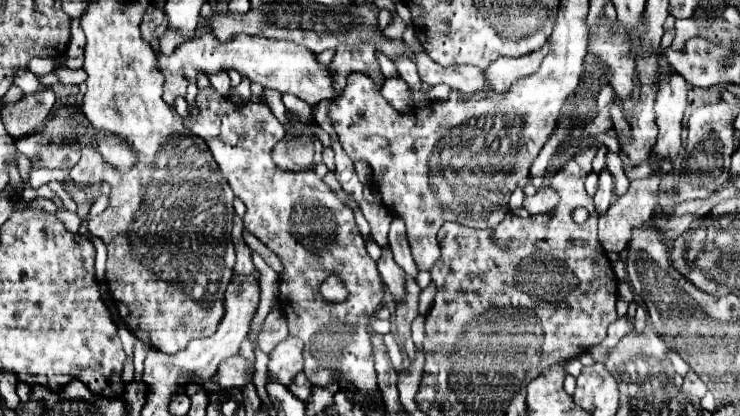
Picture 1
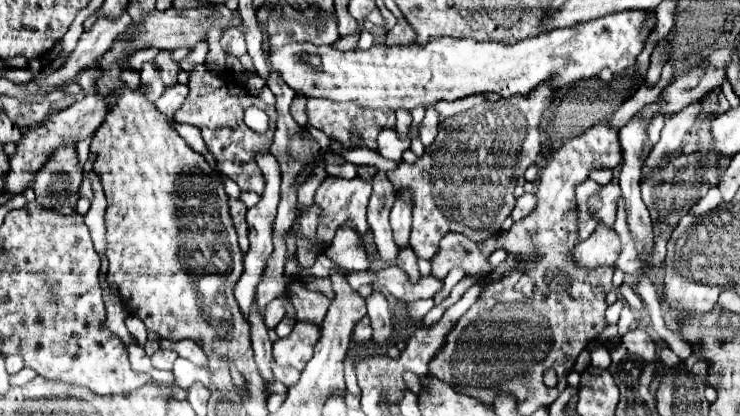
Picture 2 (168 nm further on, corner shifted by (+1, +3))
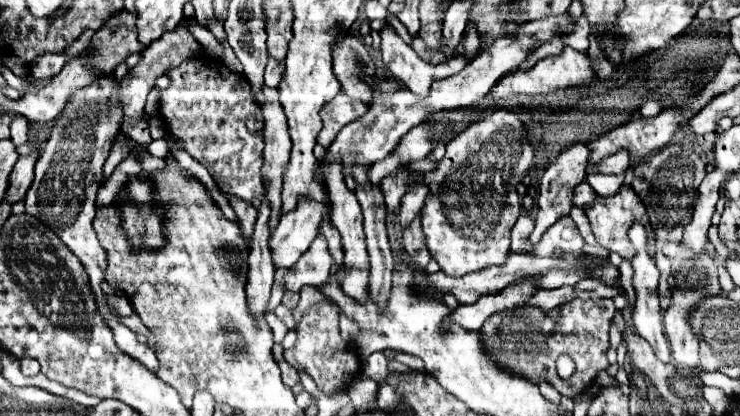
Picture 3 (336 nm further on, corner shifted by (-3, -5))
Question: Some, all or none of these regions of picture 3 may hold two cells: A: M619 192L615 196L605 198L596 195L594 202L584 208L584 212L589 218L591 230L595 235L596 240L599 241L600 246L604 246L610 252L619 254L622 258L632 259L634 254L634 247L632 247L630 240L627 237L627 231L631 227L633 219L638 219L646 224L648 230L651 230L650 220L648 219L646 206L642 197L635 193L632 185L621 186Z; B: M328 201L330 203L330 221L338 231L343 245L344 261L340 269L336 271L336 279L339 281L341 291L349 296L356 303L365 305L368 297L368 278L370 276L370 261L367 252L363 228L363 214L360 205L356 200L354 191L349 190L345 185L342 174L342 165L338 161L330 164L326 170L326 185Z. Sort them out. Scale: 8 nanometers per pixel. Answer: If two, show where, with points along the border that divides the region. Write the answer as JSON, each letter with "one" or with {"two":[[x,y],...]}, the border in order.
{"A":"one","B":"one"}

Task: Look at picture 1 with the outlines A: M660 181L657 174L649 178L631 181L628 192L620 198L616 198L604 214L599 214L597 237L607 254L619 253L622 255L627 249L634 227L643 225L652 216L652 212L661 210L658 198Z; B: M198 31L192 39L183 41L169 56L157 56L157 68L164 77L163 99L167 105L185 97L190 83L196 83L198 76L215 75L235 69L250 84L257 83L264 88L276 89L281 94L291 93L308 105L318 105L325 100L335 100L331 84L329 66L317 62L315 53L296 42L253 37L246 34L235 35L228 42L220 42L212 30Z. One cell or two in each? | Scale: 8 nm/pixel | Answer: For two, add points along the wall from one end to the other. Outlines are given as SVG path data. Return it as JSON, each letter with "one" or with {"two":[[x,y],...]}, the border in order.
{"A":"one","B":"one"}

